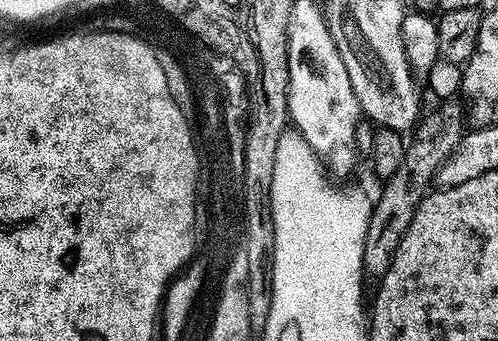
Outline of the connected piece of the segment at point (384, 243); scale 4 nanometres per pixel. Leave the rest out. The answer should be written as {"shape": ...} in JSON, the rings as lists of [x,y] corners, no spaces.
{"shape":[[[444,107],[441,113],[432,113],[428,118],[415,126],[416,138],[407,142],[402,167],[394,171],[383,182],[384,190],[380,198],[375,198],[370,223],[366,227],[366,243],[362,247],[362,267],[365,278],[379,279],[390,271],[390,263],[394,259],[394,251],[398,251],[398,243],[402,235],[406,235],[406,227],[410,227],[410,219],[414,219],[414,211],[420,206],[420,200],[429,192],[436,172],[442,163],[464,140],[466,132],[465,116],[456,109]]]}

